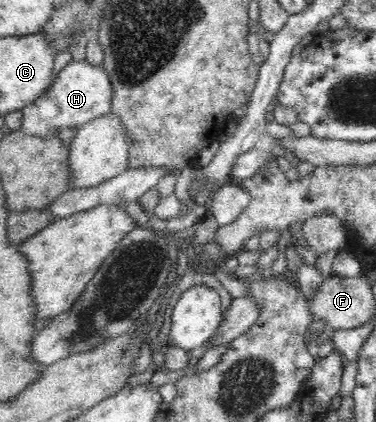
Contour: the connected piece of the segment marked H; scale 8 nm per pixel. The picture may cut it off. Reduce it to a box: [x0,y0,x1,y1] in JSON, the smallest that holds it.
[20,59,112,138]

